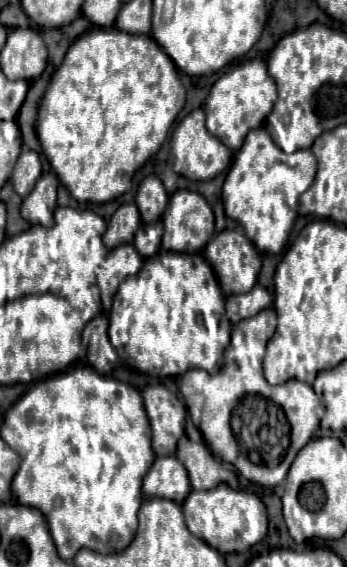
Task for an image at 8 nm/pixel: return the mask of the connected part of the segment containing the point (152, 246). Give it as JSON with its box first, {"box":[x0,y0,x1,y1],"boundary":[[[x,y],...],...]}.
{"box":[134,221,162,257],"boundary":[[[156,221],[154,225],[142,225],[134,237],[134,247],[142,257],[152,257],[160,249],[162,239],[162,223]]]}

